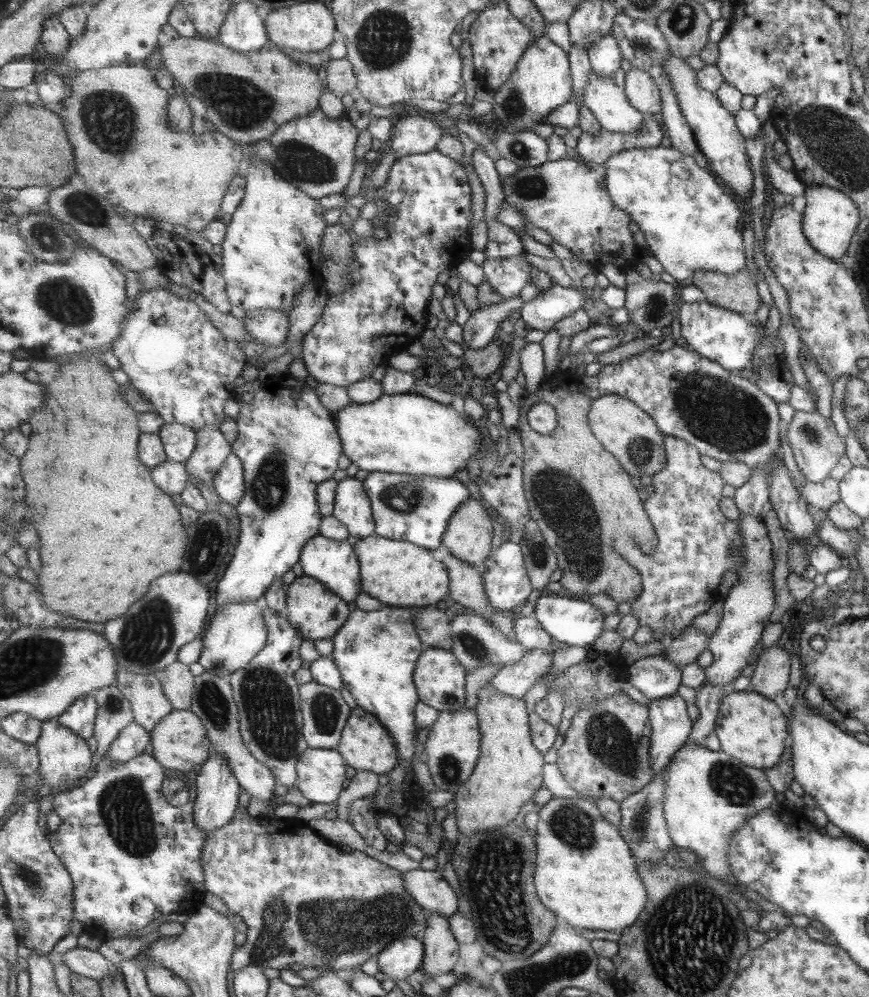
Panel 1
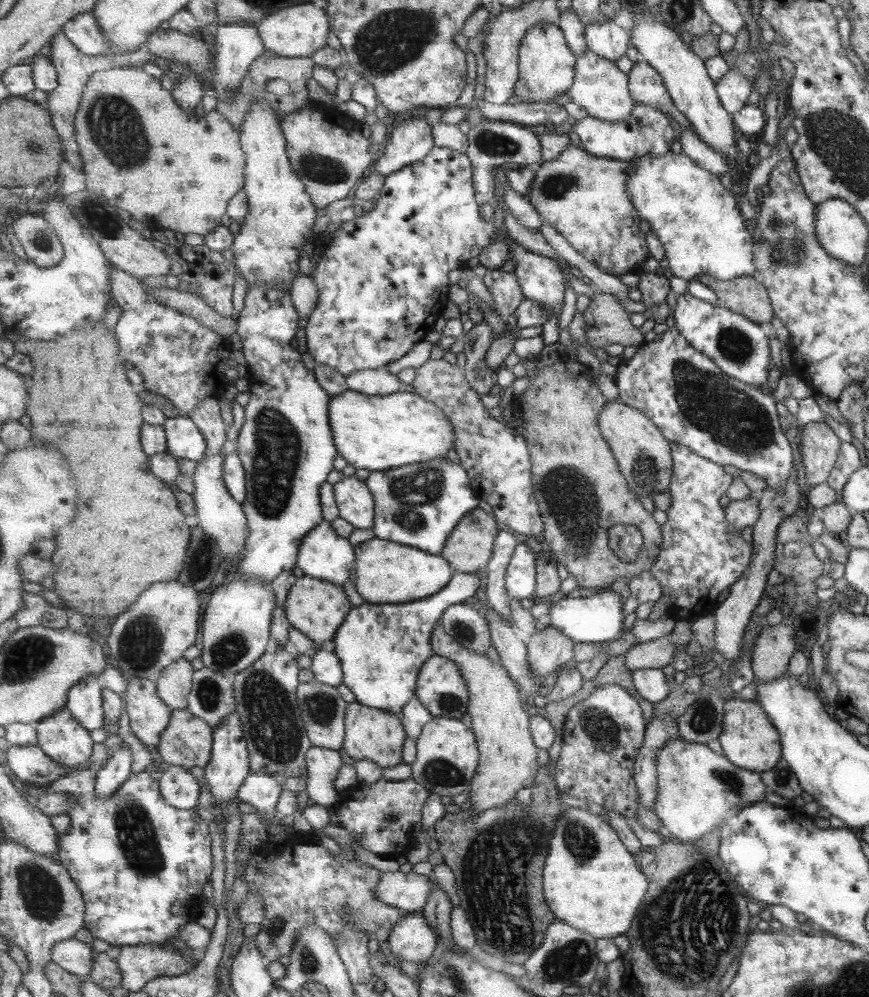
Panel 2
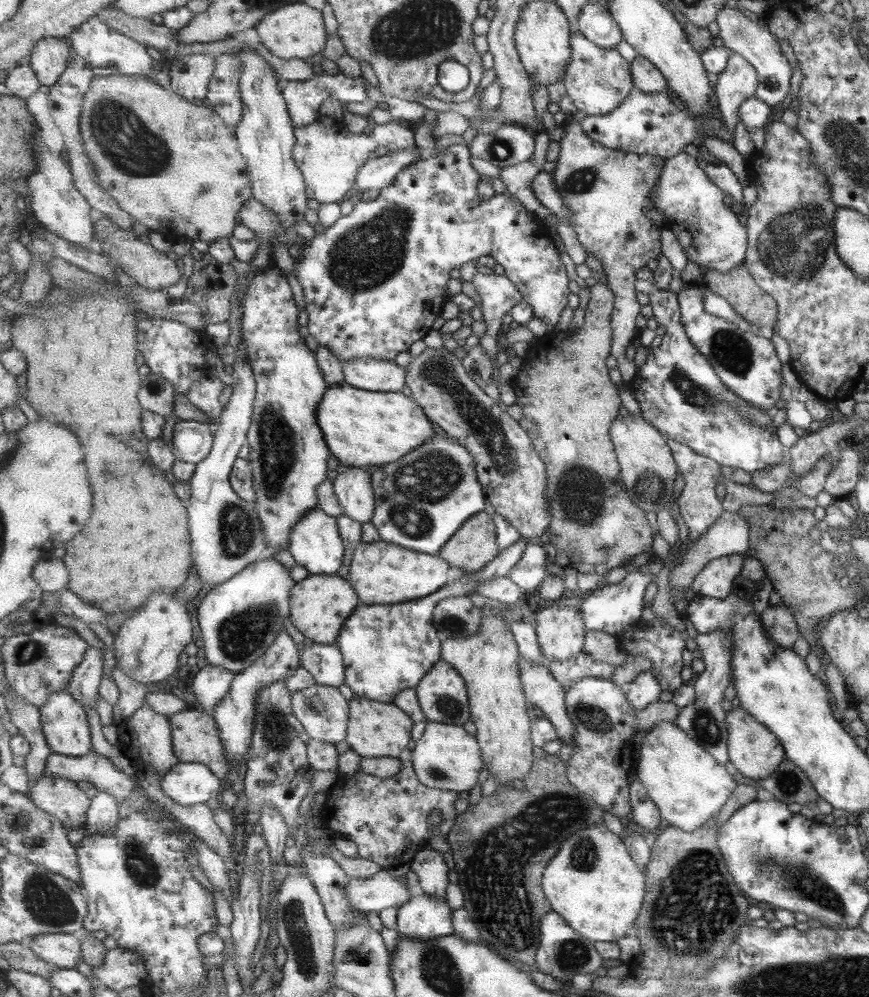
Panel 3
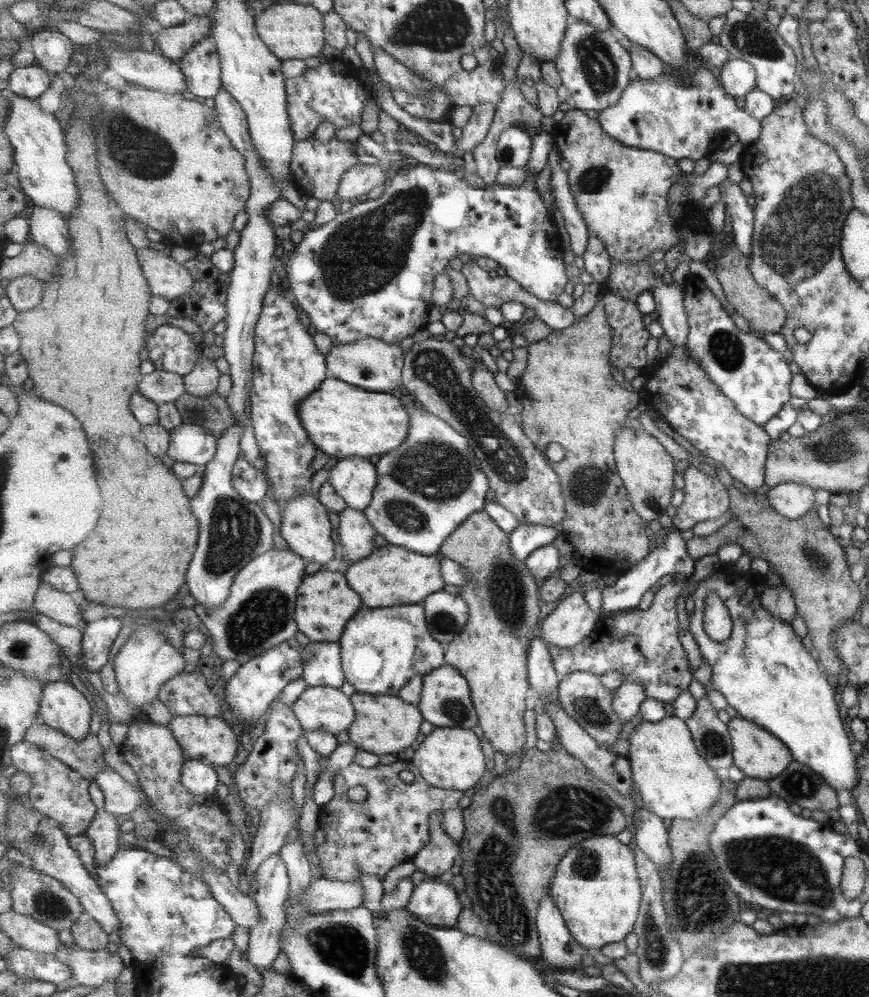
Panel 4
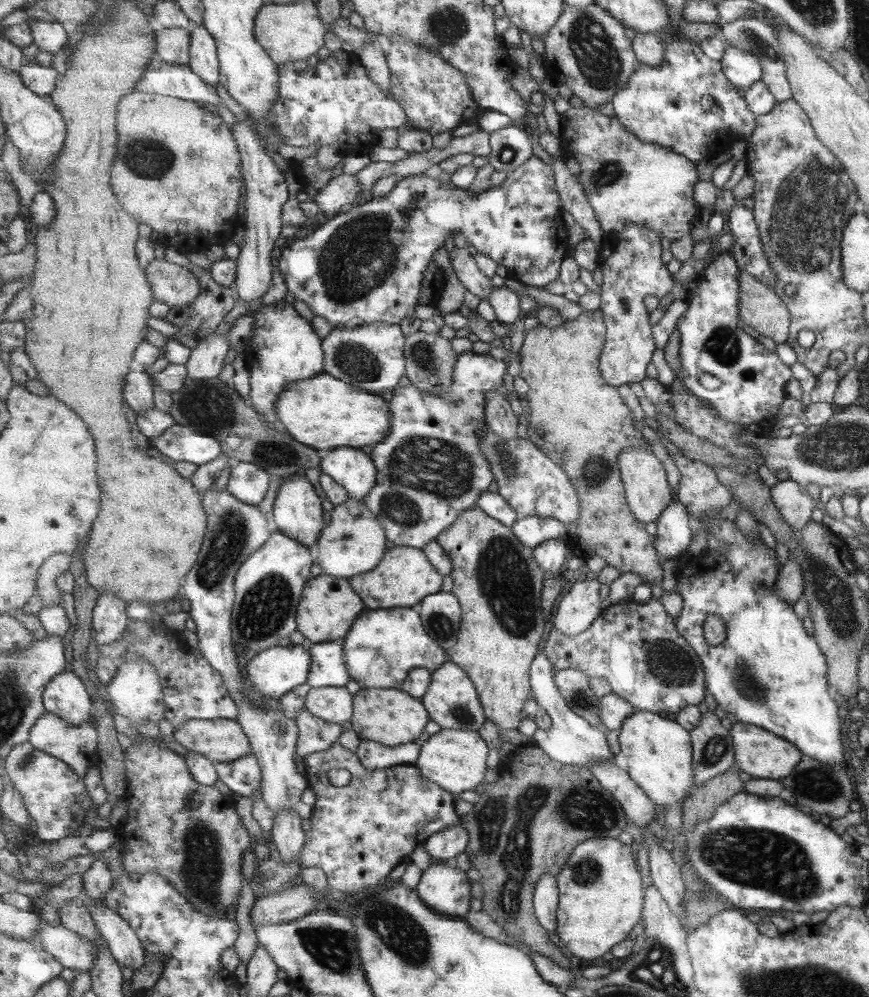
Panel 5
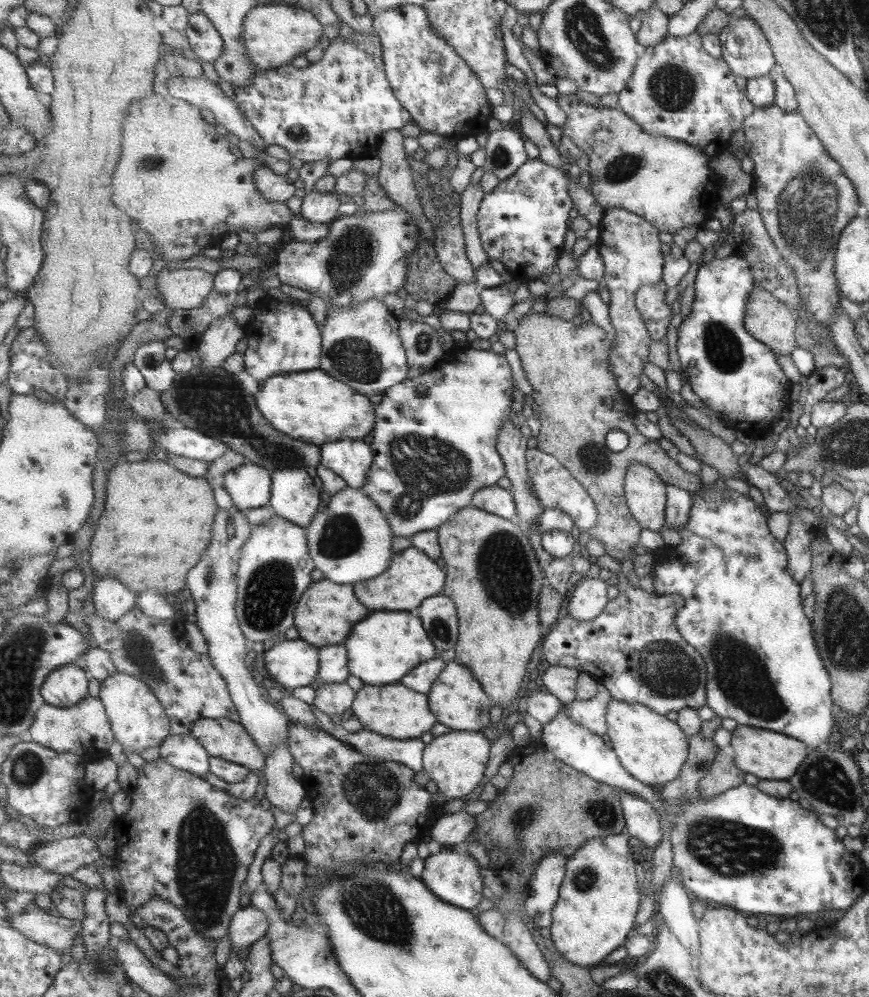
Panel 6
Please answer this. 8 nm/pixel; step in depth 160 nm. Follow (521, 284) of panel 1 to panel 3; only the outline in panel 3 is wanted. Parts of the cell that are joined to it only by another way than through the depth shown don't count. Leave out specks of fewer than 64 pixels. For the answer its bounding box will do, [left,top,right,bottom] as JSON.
[472,269,524,364]

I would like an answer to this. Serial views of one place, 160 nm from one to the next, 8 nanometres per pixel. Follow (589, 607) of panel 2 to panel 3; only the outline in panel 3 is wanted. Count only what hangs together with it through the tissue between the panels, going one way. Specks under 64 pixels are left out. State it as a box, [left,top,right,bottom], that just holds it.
[579,556,665,637]

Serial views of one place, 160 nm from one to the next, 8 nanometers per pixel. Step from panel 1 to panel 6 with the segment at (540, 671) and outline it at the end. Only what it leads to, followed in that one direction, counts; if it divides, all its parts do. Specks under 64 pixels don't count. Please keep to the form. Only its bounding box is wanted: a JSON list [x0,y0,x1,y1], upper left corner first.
[567,578,609,620]

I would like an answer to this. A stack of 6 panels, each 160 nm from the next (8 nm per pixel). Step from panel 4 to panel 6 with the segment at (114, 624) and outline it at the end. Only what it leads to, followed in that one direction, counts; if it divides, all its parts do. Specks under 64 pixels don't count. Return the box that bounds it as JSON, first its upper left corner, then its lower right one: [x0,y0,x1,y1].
[93,576,137,620]

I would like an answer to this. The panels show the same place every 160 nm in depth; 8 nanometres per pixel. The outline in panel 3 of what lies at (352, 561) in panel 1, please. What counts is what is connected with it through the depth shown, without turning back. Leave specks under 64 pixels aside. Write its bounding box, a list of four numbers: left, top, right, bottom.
[288,507,346,575]

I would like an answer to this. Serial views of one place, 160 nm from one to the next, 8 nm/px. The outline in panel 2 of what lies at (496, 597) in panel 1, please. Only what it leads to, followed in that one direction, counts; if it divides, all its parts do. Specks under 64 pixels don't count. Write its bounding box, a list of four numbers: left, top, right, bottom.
[506,543,536,604]

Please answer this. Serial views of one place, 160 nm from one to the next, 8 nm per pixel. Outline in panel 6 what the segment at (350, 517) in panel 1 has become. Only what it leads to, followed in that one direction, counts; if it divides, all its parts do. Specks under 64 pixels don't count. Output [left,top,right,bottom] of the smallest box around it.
[321,438,376,488]

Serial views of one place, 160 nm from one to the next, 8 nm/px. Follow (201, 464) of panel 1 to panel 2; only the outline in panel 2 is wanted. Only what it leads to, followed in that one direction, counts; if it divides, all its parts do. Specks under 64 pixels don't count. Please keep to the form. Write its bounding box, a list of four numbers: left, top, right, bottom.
[190,396,229,457]

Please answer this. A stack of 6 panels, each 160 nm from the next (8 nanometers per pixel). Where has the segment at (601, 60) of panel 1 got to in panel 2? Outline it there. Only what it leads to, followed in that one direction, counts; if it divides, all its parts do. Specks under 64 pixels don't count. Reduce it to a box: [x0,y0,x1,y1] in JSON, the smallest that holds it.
[586,21,632,62]

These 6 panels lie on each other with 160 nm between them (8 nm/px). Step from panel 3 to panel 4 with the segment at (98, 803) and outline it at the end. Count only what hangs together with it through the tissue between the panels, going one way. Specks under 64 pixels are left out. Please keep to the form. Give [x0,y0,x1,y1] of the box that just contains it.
[86,812,121,866]

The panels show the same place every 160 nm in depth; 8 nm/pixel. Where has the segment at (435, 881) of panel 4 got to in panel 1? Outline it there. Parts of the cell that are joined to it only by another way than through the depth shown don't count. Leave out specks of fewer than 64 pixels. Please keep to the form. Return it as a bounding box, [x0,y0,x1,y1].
[377,937,425,981]

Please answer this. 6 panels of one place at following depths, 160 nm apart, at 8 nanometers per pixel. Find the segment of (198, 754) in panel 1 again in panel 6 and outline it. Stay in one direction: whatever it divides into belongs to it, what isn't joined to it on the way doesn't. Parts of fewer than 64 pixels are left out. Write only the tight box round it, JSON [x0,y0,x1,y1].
[191,719,266,770]

